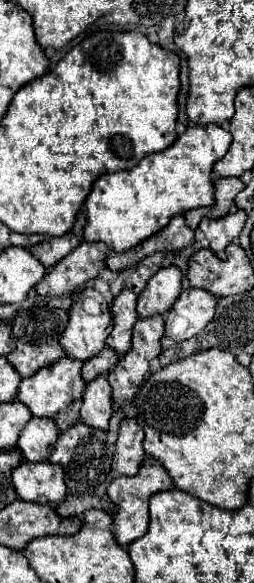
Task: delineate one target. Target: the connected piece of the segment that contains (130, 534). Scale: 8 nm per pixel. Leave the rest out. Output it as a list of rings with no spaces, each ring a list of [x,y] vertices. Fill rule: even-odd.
[[[151,455],[145,457],[141,469],[137,475],[133,477],[117,477],[111,485],[109,485],[109,497],[111,501],[117,505],[117,515],[113,521],[113,533],[119,545],[127,547],[129,543],[133,543],[135,539],[139,539],[141,535],[147,533],[149,527],[149,499],[155,493],[167,491],[173,487],[173,479],[169,477],[169,473],[165,471],[165,467]]]

